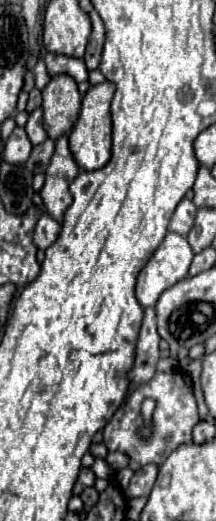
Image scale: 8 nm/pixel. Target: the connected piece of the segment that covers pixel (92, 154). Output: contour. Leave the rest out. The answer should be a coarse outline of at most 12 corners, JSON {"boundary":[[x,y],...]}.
{"boundary":[[115,83],[91,85],[69,133],[85,171],[111,157],[109,103]]}

